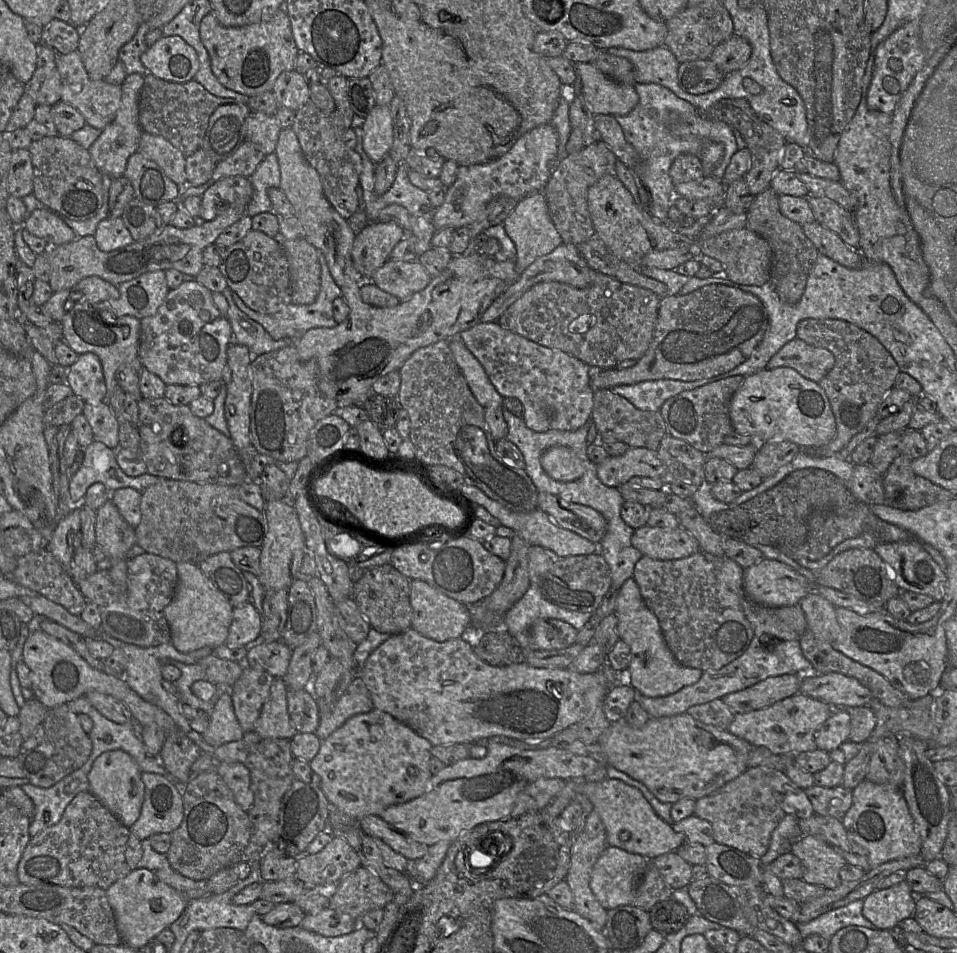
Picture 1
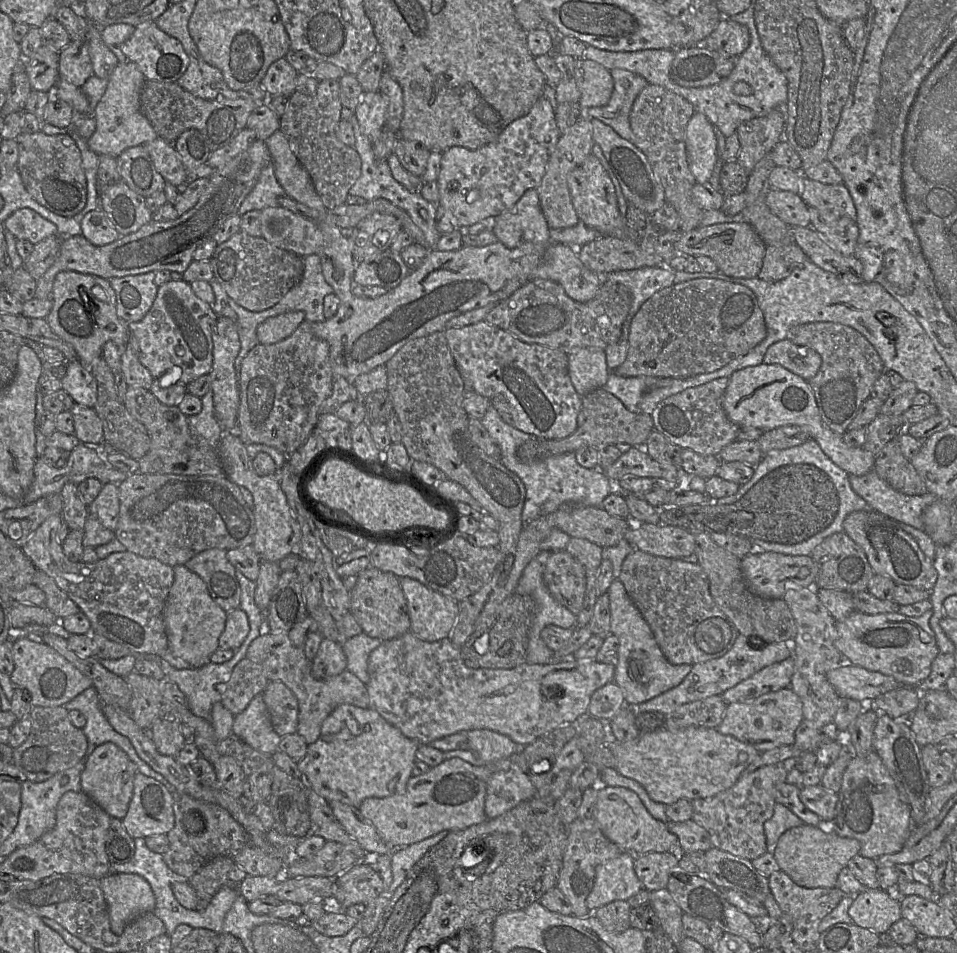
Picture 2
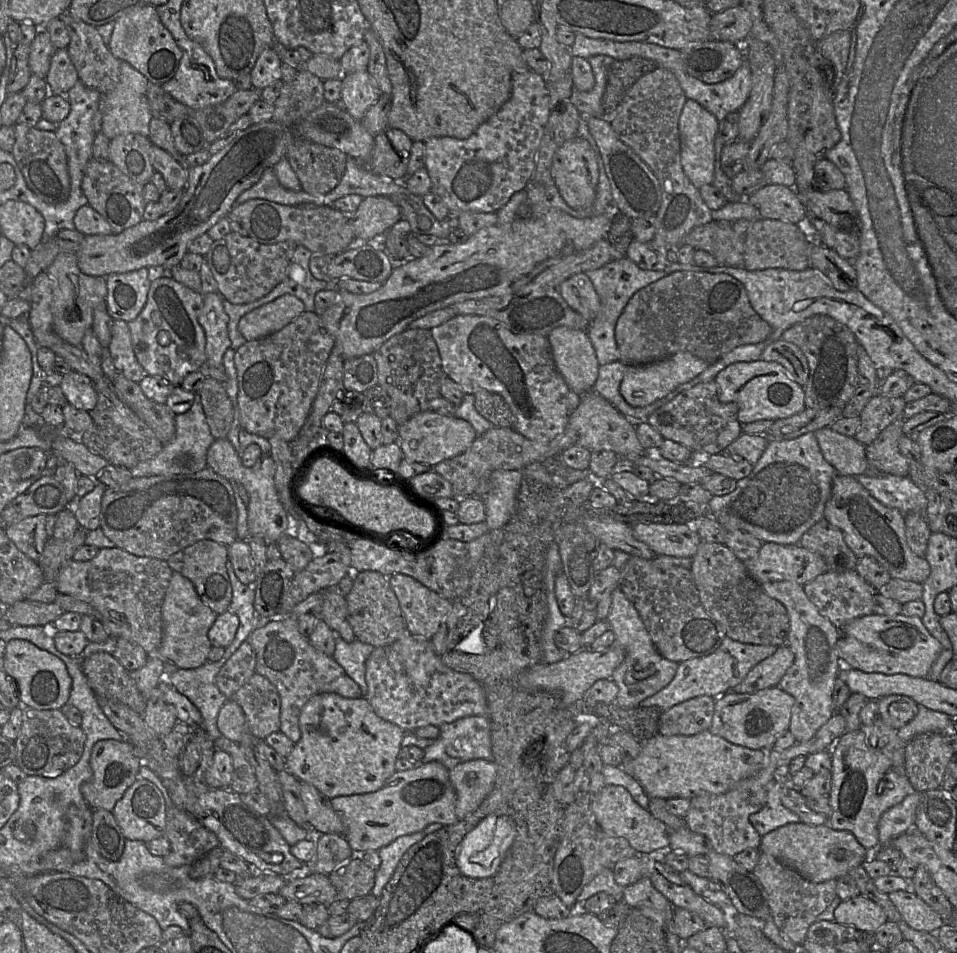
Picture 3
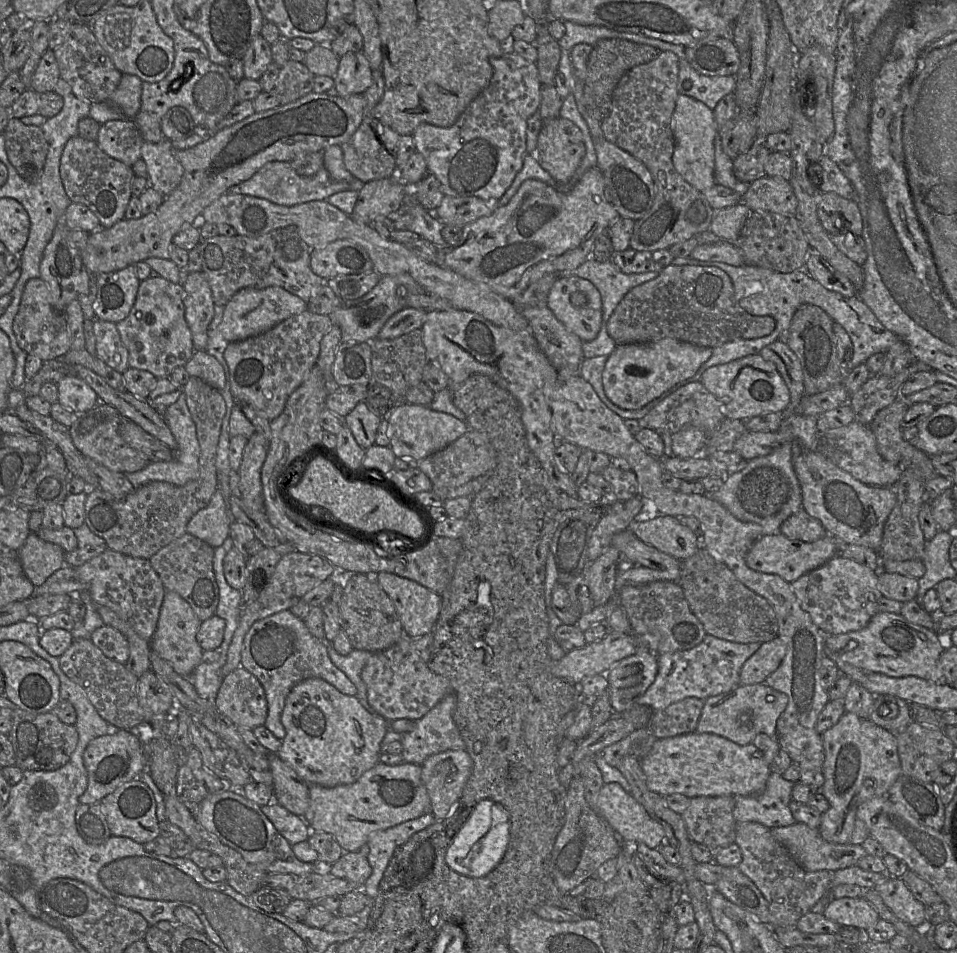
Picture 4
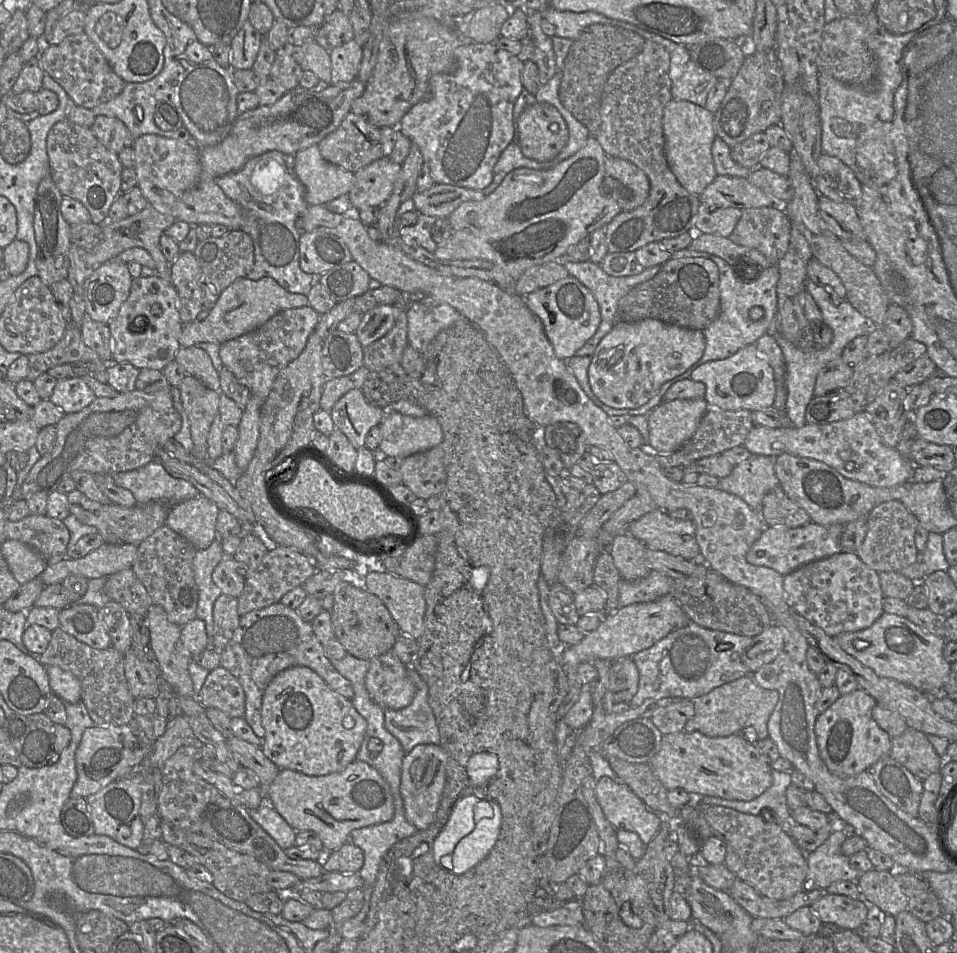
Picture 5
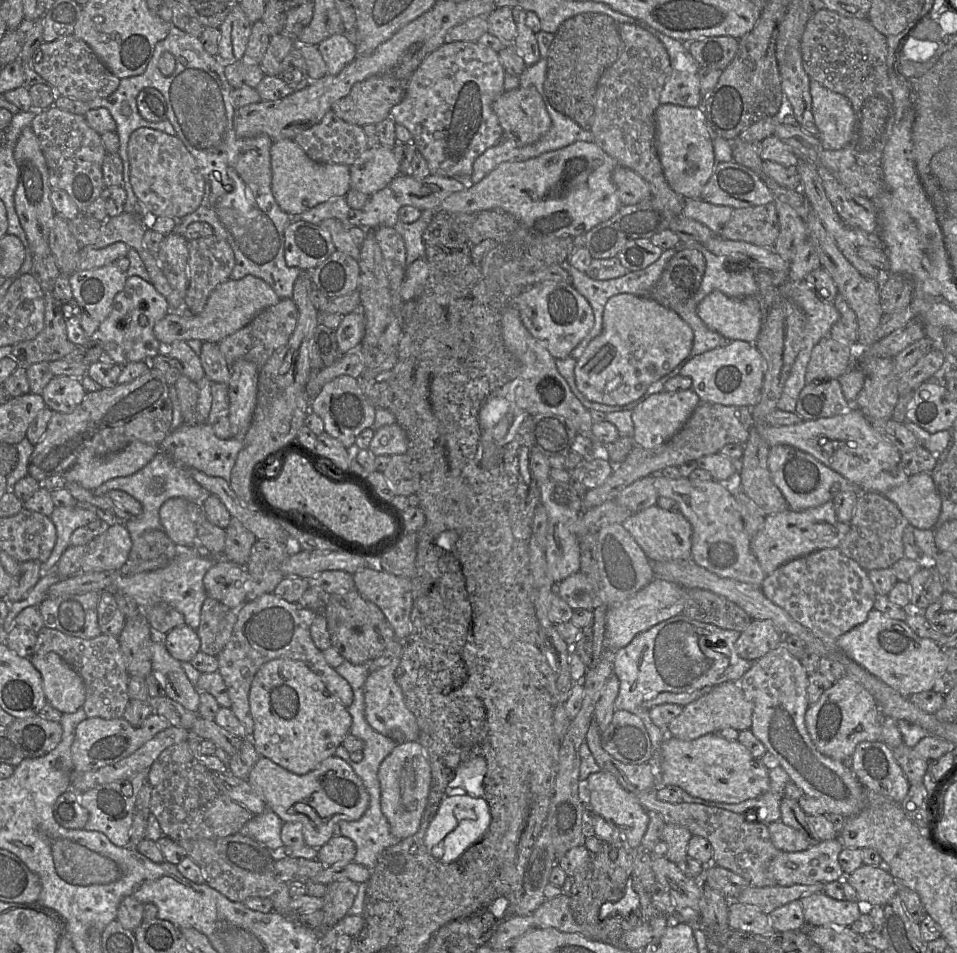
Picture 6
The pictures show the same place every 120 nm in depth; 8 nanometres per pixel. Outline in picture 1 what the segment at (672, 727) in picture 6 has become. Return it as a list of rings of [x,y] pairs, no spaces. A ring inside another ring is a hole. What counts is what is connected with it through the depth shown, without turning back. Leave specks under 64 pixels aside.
[[[797,693],[763,709],[735,714],[728,731],[753,746],[766,747],[777,755],[793,755],[818,749],[815,732],[830,717],[833,708],[802,693]]]

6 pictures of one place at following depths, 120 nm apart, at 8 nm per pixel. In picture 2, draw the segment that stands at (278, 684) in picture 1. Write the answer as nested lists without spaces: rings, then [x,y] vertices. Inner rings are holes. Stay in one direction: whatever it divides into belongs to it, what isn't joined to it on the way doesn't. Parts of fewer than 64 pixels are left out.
[[[262,693],[256,695],[243,712],[234,716],[233,735],[259,752],[272,755],[279,751],[281,736],[272,727]]]

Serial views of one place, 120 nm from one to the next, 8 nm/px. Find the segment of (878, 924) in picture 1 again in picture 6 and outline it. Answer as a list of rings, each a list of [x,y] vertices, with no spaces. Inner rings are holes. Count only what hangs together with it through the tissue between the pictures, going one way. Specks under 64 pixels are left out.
[[[815,892],[799,900],[804,919],[810,927],[850,927],[861,915],[856,901],[836,900],[823,892]]]

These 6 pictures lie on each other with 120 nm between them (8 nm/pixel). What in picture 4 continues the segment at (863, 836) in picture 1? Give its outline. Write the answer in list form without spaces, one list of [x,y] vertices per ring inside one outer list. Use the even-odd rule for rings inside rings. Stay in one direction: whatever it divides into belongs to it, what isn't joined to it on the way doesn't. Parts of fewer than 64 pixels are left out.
[[[846,711],[839,722],[821,734],[825,759],[822,767],[825,782],[821,788],[829,802],[829,809],[822,814],[822,821],[817,828],[822,838],[838,844],[850,843],[857,820],[857,809],[866,800],[878,796],[887,796],[892,784],[903,772],[898,754],[897,736],[852,712]]]

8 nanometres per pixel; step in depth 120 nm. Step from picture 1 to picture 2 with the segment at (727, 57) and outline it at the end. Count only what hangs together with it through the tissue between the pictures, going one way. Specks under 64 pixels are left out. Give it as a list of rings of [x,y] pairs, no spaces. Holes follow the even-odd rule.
[[[723,17],[702,45],[736,58],[748,48],[749,43],[748,28],[729,17]]]

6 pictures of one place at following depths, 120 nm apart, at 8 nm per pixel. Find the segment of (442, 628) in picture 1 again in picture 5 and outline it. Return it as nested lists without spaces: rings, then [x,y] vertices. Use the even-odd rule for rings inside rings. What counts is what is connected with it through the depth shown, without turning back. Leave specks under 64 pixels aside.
[[[358,562],[354,566],[355,572],[363,579],[363,586],[376,595],[388,608],[391,616],[397,623],[402,634],[418,639],[424,631],[424,619],[426,614],[425,587],[414,581],[392,574],[370,570],[370,563]]]

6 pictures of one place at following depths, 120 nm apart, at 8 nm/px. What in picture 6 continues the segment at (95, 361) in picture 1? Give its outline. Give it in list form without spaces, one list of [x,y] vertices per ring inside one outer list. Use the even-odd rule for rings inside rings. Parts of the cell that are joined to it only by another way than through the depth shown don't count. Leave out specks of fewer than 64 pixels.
[[[54,376],[41,396],[52,411],[71,413],[82,403],[86,394],[80,378]]]

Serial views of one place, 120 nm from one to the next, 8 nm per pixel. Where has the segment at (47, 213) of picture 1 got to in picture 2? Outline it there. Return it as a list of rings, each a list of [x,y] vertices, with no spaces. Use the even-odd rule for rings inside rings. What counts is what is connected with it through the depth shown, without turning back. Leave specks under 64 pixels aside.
[[[20,208],[14,211],[3,222],[3,226],[17,240],[28,240],[34,245],[49,236],[59,235],[54,223],[30,208]]]

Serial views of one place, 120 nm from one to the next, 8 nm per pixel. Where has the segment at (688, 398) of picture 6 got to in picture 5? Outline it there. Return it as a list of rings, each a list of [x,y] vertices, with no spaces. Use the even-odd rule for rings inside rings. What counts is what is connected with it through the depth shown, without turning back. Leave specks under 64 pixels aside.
[[[705,399],[662,402],[648,415],[649,439],[643,450],[667,454],[687,442],[710,408]]]

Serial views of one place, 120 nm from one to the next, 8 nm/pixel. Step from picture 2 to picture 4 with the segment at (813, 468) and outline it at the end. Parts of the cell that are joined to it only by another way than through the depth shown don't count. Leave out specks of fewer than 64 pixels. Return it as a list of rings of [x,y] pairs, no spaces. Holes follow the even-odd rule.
[[[792,414],[790,417],[782,420],[781,427],[775,433],[779,435],[779,445],[775,450],[766,456],[749,460],[743,470],[730,474],[718,491],[707,493],[738,520],[759,524],[763,528],[764,535],[780,533],[782,523],[802,508],[801,487],[792,464],[792,442],[793,440],[798,440],[807,450],[815,452],[819,433],[817,418],[814,416]]]

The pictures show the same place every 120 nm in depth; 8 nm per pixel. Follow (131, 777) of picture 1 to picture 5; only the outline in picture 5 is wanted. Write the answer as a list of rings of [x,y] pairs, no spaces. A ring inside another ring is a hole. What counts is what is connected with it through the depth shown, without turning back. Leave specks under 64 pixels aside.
[[[129,725],[93,726],[87,728],[75,753],[77,779],[71,790],[71,797],[87,798],[111,782],[128,777],[145,759],[143,749]]]

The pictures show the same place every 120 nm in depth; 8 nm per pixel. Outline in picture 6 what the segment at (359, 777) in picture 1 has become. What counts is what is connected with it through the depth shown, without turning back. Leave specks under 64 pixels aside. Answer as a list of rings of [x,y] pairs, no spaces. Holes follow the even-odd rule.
[[[278,658],[265,663],[253,678],[249,692],[254,729],[250,735],[259,757],[303,775],[330,756],[350,734],[352,717],[322,680],[304,662]]]

